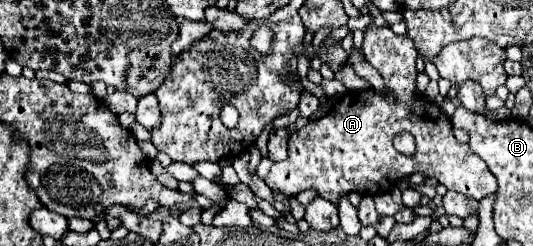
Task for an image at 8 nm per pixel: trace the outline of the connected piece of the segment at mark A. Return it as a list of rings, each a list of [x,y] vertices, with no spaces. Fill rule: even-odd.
[[[368,26],[362,50],[368,52],[368,62],[384,78],[388,92],[376,92],[374,88],[348,92],[326,116],[296,130],[288,142],[288,158],[272,166],[266,184],[286,196],[296,196],[298,192],[312,188],[318,196],[338,204],[340,198],[350,192],[360,192],[364,196],[392,192],[396,184],[418,172],[436,178],[448,190],[466,194],[474,200],[494,194],[498,184],[488,166],[472,154],[468,144],[454,138],[450,118],[426,96],[418,94],[418,52],[410,36],[398,36],[390,26]],[[402,130],[408,130],[416,138],[416,154],[412,158],[396,152],[392,146],[394,136]]]

